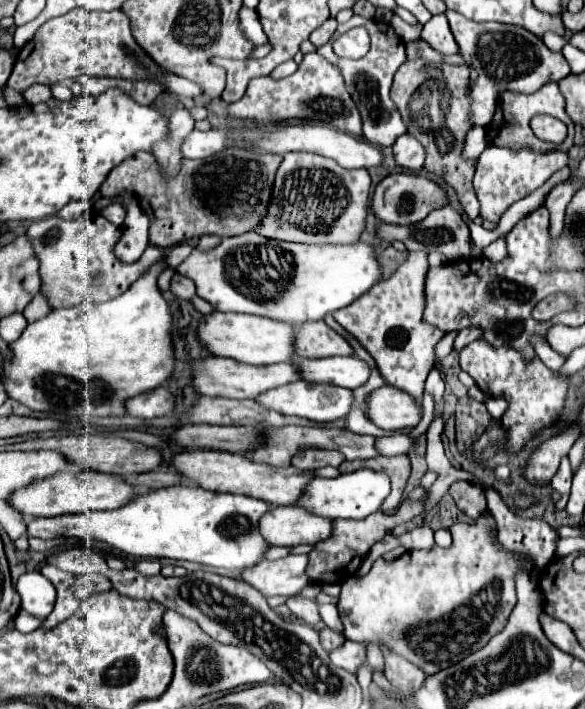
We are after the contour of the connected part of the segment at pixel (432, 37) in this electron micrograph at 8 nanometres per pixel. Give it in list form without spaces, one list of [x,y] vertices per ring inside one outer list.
[[[444,14],[440,16],[432,16],[432,20],[428,20],[424,26],[422,26],[422,34],[420,34],[422,40],[426,40],[434,50],[450,56],[450,54],[458,54],[458,46],[456,46],[456,40],[454,40],[454,34],[448,26],[448,20]]]

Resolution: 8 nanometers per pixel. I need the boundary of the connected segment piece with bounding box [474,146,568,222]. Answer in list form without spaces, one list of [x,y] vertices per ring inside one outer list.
[[[488,146],[478,160],[474,174],[474,190],[480,198],[480,214],[484,220],[498,222],[500,214],[516,200],[528,196],[532,190],[540,188],[556,170],[568,164],[568,154],[560,150],[534,152],[532,148],[506,148],[506,146]]]

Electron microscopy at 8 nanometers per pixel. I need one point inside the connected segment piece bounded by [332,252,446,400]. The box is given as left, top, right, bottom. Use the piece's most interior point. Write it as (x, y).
(387, 321)

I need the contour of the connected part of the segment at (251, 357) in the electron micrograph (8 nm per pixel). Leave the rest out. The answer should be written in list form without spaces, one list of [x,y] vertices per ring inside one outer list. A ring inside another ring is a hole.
[[[212,312],[204,316],[204,320],[200,322],[198,338],[214,356],[224,356],[256,366],[290,362],[296,348],[294,324],[270,320],[264,316],[236,314],[236,312]]]

